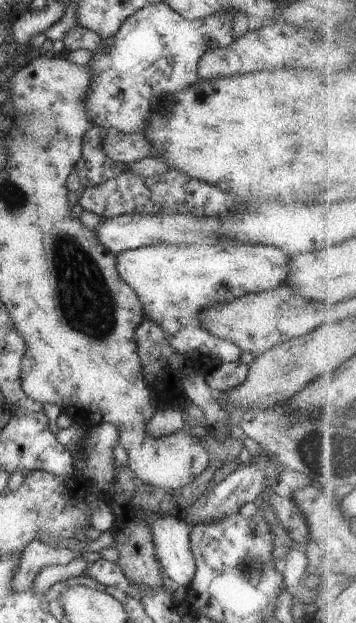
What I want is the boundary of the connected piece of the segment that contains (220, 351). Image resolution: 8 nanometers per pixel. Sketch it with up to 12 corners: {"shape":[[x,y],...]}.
{"shape":[[250,243],[118,253],[119,277],[187,362],[238,361],[199,325],[213,304],[286,282],[289,256]]}

